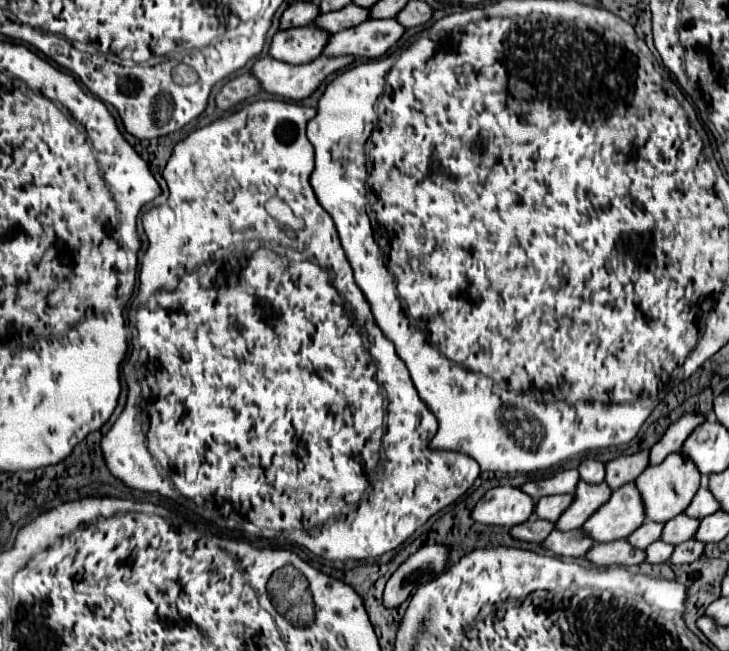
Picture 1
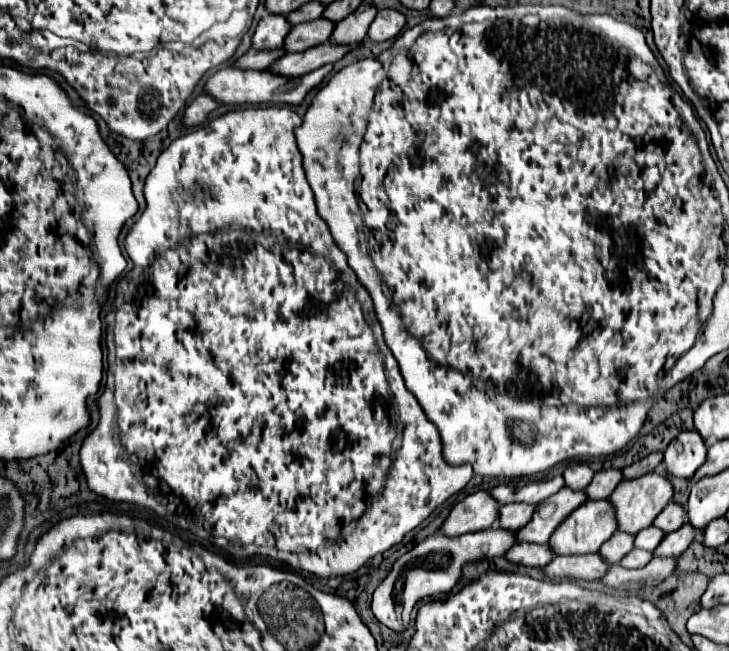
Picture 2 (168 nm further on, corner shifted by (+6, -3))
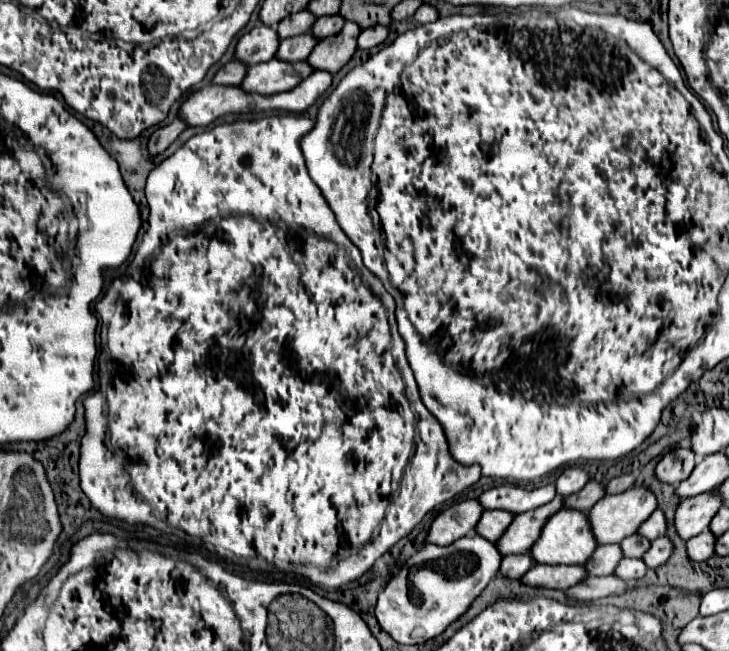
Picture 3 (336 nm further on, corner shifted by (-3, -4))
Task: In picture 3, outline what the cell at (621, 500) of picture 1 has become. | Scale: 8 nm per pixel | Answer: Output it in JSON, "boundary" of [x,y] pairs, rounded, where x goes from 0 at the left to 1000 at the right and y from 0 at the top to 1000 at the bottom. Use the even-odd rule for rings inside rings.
{"boundary":[[[768,782],[763,785],[763,791],[757,791],[757,797],[752,797],[746,816],[741,819],[741,828],[735,828],[735,834],[724,849],[730,853],[730,859],[735,859],[735,865],[746,865],[746,868],[801,868],[818,840],[820,837],[807,806],[804,788]]]}

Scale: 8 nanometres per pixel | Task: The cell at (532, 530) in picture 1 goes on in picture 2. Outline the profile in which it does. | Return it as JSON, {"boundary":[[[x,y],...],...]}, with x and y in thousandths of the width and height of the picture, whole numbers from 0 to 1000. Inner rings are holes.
{"boundary":[[[674,808],[674,814],[632,820],[624,826],[613,826],[610,820],[594,820],[553,851],[542,866],[531,888],[520,897],[512,912],[509,937],[514,949],[536,968],[550,971],[564,949],[569,928],[580,916],[602,916],[616,909],[627,891],[632,888],[632,869],[638,863],[652,863],[660,857],[676,857],[693,851],[704,836],[709,836],[704,814],[690,814],[684,808]]]}

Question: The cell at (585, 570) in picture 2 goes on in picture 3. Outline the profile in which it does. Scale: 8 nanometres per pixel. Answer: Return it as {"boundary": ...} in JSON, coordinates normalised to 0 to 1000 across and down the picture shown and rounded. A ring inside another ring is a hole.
{"boundary":[[[730,868],[724,883],[716,883],[716,896],[727,902],[749,905],[779,905],[804,889],[798,868]]]}

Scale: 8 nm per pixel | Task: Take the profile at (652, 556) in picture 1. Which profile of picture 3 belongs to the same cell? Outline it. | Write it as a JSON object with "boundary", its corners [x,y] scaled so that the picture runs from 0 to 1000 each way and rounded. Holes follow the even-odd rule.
{"boundary":[[[850,859],[842,883],[853,892],[867,892],[870,896],[870,892],[881,889],[886,883],[886,877],[889,877],[889,871],[883,868],[881,859]]]}

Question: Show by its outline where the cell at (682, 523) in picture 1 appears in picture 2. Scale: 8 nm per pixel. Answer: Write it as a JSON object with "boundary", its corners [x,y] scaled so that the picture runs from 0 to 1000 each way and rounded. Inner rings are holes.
{"boundary":[[[890,808],[885,814],[879,814],[871,823],[871,842],[882,842],[882,845],[898,845],[898,839],[904,839],[904,826],[909,826],[909,814],[904,814],[901,808]]]}

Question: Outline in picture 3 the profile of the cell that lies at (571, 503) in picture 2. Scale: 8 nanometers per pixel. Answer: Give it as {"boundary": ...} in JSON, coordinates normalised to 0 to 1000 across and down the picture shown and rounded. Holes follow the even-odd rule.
{"boundary":[[[765,760],[763,767],[757,767],[746,779],[705,791],[702,803],[697,806],[697,816],[691,816],[691,822],[680,831],[680,837],[686,840],[686,853],[694,856],[694,853],[724,849],[727,840],[733,837],[733,831],[738,828],[752,794],[771,782],[771,770],[774,770],[774,763]]]}

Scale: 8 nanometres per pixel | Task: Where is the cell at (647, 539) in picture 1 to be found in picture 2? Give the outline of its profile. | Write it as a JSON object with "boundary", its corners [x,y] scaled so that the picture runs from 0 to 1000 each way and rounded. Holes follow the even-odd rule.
{"boundary":[[[844,817],[844,820],[833,829],[833,836],[827,836],[827,839],[824,839],[822,851],[824,851],[830,860],[835,860],[835,863],[849,866],[849,863],[852,863],[852,857],[868,845],[868,839],[871,839],[871,836],[868,836],[868,829],[871,829],[871,820]]]}

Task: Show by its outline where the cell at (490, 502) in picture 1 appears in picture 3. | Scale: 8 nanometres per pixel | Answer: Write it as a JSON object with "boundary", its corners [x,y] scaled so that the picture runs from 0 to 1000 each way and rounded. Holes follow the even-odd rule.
{"boundary":[[[653,767],[626,773],[620,779],[604,785],[601,794],[593,800],[582,834],[593,834],[593,837],[604,837],[604,840],[623,834],[626,828],[650,816],[661,785],[664,782],[658,779],[658,773]]]}

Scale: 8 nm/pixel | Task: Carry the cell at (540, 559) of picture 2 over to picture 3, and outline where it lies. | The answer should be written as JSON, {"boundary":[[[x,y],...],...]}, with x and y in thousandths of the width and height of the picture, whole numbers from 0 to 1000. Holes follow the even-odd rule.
{"boundary":[[[694,853],[691,865],[686,868],[686,883],[697,889],[713,889],[727,871],[730,871],[730,856],[727,853]]]}

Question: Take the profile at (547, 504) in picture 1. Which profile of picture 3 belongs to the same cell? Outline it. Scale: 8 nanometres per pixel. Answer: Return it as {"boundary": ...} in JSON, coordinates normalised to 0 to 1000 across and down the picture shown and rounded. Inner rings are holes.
{"boundary":[[[683,782],[664,785],[664,791],[658,794],[658,803],[653,806],[653,819],[664,822],[664,828],[678,834],[694,816],[694,810],[697,810],[697,803],[702,803],[702,797],[705,797],[705,791],[697,785],[683,785]]]}

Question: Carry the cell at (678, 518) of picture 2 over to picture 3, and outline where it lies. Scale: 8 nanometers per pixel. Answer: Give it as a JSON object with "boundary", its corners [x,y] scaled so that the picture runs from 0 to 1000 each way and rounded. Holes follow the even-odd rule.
{"boundary":[[[900,782],[881,806],[878,806],[878,816],[872,816],[875,822],[886,825],[886,828],[903,828],[914,819],[914,800],[911,800],[911,788],[905,782]]]}

